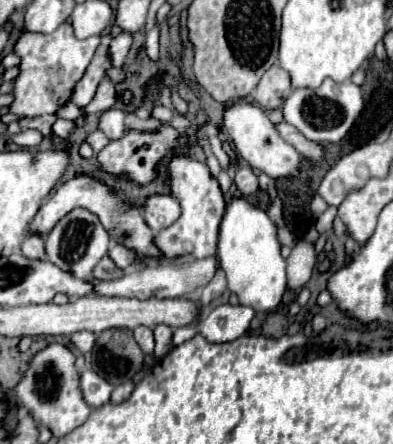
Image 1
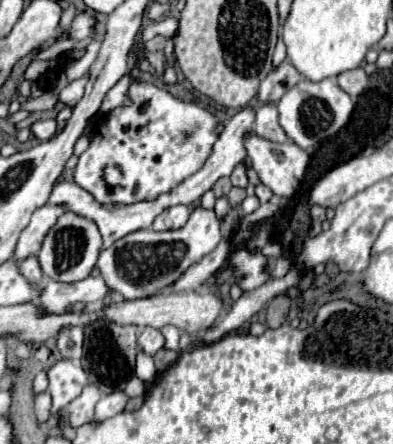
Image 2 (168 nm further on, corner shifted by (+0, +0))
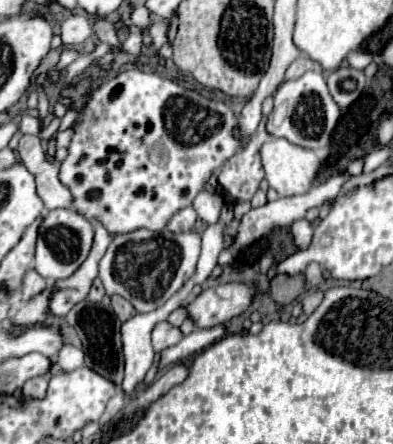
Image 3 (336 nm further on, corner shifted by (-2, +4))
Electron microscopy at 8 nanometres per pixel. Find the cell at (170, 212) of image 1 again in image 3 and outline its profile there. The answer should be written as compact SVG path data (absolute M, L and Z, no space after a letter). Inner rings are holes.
M184 207L182 211L178 211L178 213L174 213L172 215L172 219L170 219L170 223L166 225L166 229L168 231L172 231L172 233L182 233L182 231L190 231L192 227L194 227L194 223L196 223L196 211L192 209L192 207Z

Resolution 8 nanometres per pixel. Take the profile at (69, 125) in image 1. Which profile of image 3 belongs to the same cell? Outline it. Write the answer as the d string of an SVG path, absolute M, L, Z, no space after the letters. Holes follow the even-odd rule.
M24 115L24 117L20 119L20 131L22 131L22 133L38 135L38 133L40 133L40 119L38 119L38 117L32 117L32 115Z

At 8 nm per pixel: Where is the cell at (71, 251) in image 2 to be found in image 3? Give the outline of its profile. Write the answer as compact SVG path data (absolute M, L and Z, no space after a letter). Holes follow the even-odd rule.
M54 209L48 211L40 225L36 243L36 271L46 279L68 279L86 261L94 239L94 225L84 215L74 209Z

